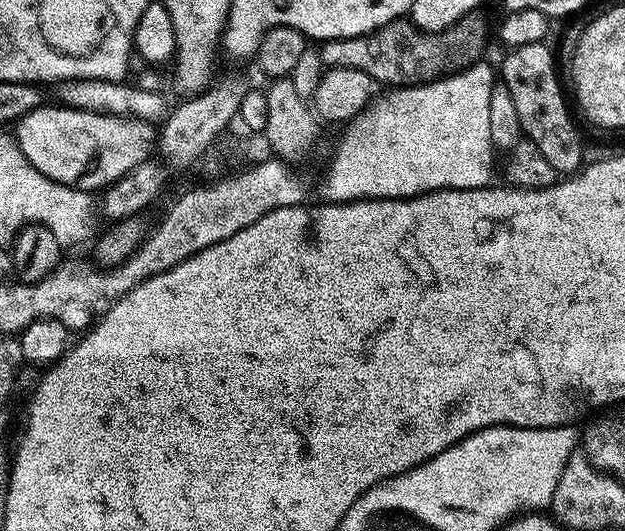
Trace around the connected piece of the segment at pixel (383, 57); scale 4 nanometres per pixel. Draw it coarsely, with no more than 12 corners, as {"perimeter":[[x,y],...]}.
{"perimeter":[[479,11],[445,32],[401,18],[366,36],[325,40],[325,69],[380,86],[431,77],[484,32]]}

